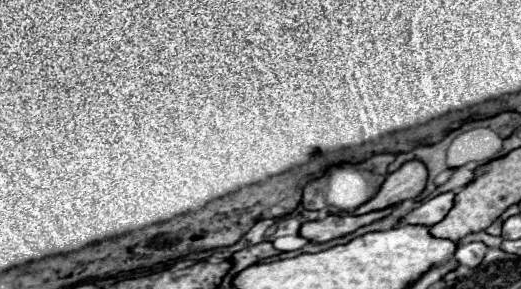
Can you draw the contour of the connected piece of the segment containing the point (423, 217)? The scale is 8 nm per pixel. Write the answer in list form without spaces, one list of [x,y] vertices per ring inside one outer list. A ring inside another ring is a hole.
[[[441,193],[433,199],[429,199],[427,203],[419,205],[411,213],[407,213],[403,219],[399,219],[397,225],[425,225],[425,227],[431,227],[431,225],[439,223],[449,213],[449,209],[453,207],[453,197],[455,197],[455,193]]]

